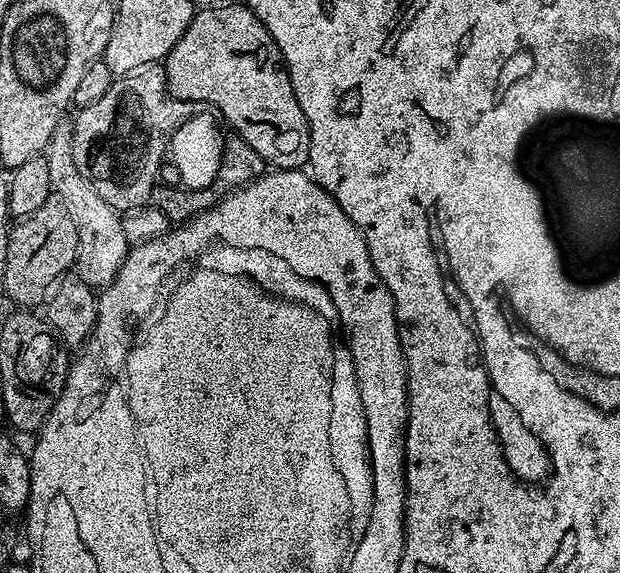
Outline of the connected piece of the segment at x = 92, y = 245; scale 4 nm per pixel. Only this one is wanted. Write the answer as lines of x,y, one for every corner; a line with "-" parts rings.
61,122
54,130
48,147
44,149
46,166
50,166
50,182
55,199
66,206
66,214
74,222
78,230
78,250
76,251
75,275
83,284
88,284
93,290
102,290
120,273
124,259
128,257
130,245
126,238
126,230
122,230
121,213
94,190
94,186
78,170
74,162
74,142
71,123

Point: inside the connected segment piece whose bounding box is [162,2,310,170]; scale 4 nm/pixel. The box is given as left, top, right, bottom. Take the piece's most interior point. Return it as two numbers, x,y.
226,58

